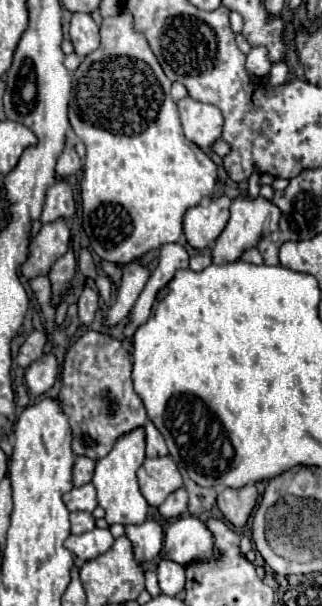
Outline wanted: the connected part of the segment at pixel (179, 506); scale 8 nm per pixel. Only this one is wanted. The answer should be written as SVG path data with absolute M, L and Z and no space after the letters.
M185 488L175 490L161 506L159 506L159 514L165 518L179 518L187 514L187 492Z

